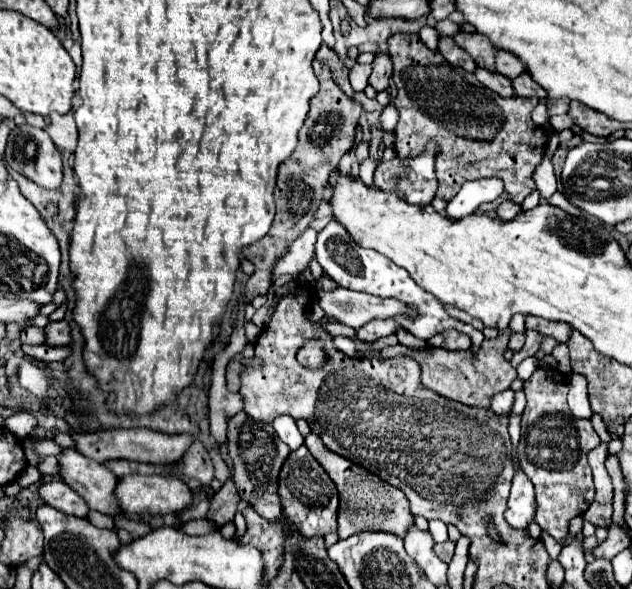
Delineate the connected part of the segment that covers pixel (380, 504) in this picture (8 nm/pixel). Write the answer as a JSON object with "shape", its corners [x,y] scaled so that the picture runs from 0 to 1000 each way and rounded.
{"shape":[[[489,735],[483,742],[483,756],[492,766],[492,772],[511,789],[511,796],[517,800],[524,817],[533,823],[533,834],[536,834],[536,898],[533,898],[533,905],[540,915],[549,915],[571,902],[609,902],[609,905],[641,912],[644,895],[653,891],[653,874],[647,868],[647,851],[641,847],[638,834],[612,823],[597,806],[555,786],[552,779],[521,766],[498,735]]]}

